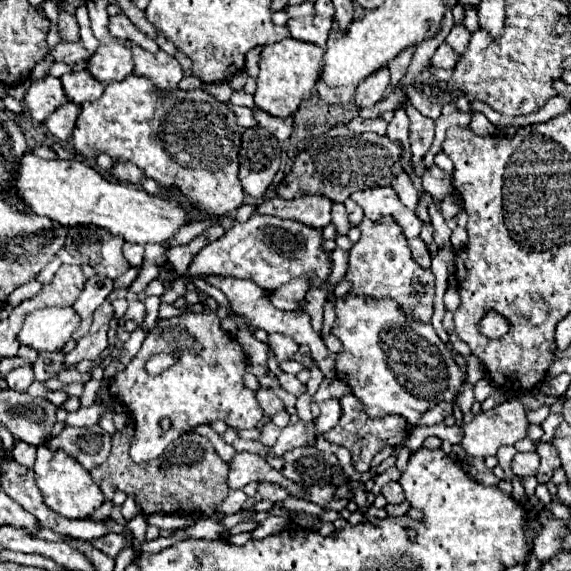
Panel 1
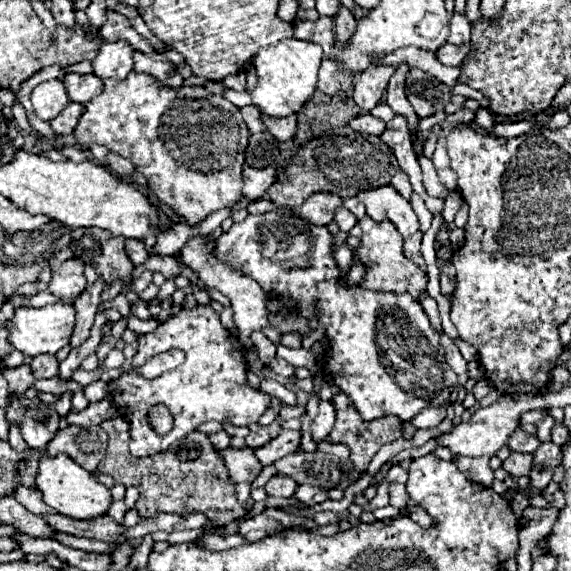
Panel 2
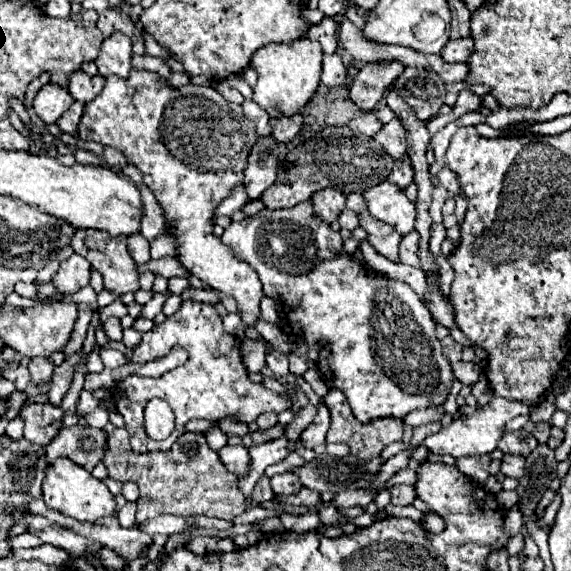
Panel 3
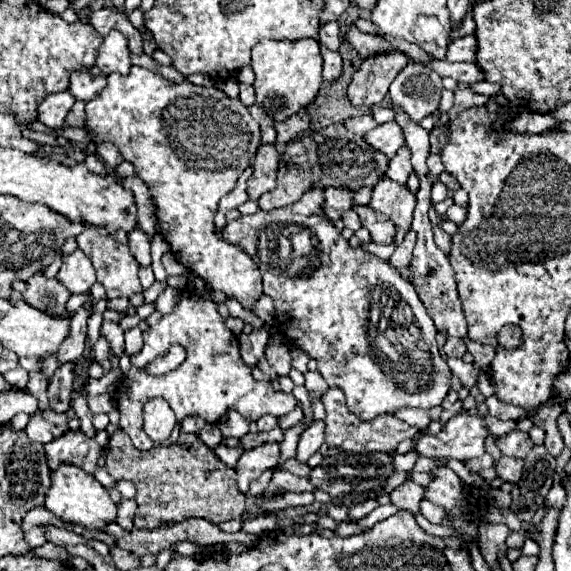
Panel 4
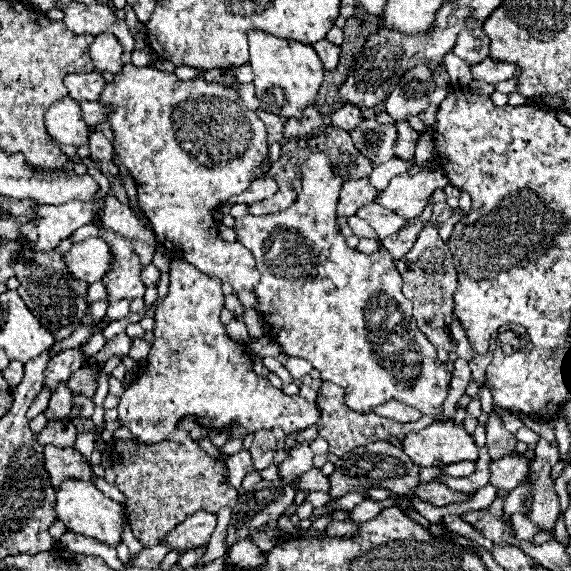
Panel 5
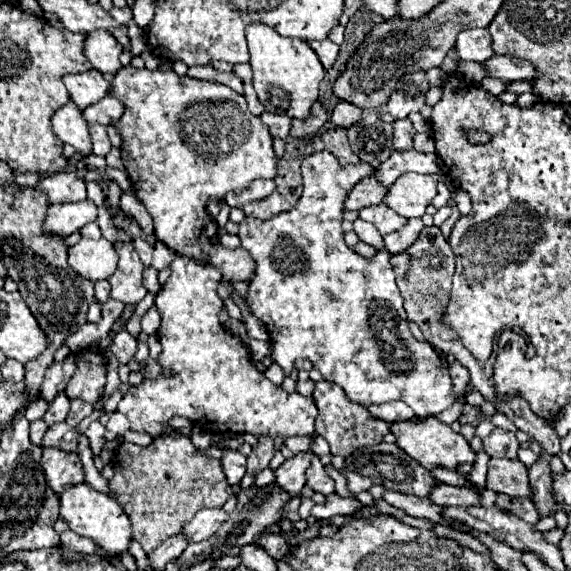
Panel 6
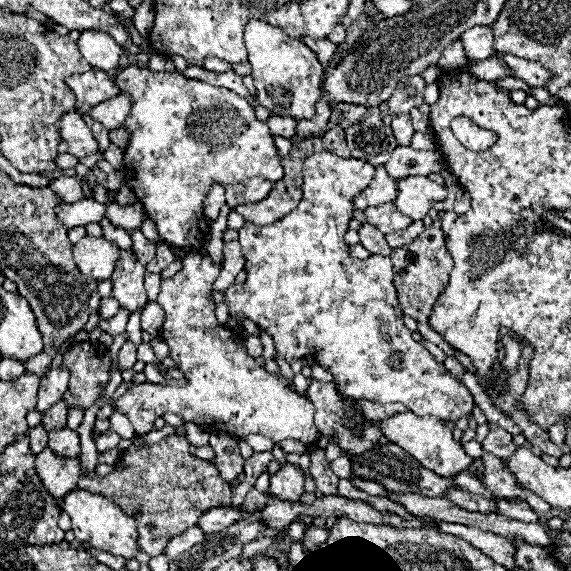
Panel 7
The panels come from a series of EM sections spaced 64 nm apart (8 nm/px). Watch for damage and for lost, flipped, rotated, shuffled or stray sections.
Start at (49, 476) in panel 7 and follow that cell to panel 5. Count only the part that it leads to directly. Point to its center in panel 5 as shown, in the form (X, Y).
(61, 463)

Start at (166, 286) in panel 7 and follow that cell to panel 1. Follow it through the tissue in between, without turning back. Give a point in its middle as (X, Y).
(206, 385)

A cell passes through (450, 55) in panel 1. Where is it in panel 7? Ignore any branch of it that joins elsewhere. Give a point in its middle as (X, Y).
(478, 43)

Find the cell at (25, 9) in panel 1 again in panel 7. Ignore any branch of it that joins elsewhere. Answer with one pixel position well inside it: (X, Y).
(21, 67)

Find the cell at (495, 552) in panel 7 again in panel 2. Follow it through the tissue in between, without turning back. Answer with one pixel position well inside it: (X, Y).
(545, 565)

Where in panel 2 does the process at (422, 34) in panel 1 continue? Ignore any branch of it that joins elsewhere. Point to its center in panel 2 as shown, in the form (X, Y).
(412, 14)

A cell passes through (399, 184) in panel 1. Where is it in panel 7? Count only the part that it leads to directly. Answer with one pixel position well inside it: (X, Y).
(403, 129)

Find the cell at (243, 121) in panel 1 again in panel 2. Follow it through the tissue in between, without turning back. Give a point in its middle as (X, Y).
(251, 115)

